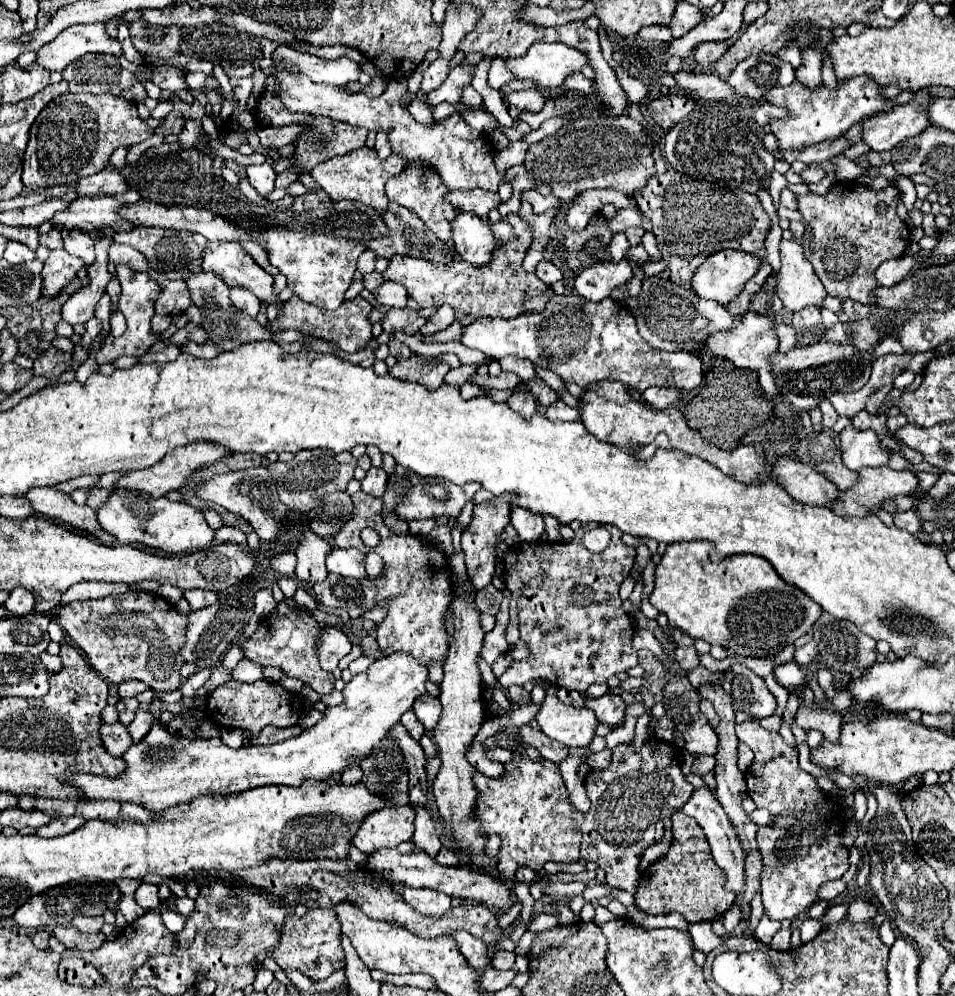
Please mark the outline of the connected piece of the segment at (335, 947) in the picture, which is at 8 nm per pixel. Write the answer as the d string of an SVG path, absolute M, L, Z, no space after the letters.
M307 910L301 918L297 914L289 914L283 924L281 940L271 950L271 956L283 970L295 968L311 980L325 980L335 970L343 968L345 956L341 946L341 932L337 928L337 916L333 916L333 910Z

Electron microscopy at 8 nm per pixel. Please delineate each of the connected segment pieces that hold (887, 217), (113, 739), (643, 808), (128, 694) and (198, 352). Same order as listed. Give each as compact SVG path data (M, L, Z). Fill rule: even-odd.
M835 182L825 196L817 196L817 194L797 196L797 210L801 212L803 220L807 222L807 226L813 232L813 240L809 242L809 246L803 246L805 258L813 264L817 278L821 280L821 284L825 286L825 290L831 296L835 296L839 300L849 298L859 304L877 304L875 290L879 288L879 284L875 280L875 270L885 260L901 258L909 246L909 240L911 240L909 226L895 212L897 202L899 202L899 190L895 186L875 192L859 182ZM879 204L885 204L887 210L879 212L879 208L877 208Z
M115 722L115 724L103 724L99 728L99 738L105 746L105 750L115 756L115 758L121 758L127 748L131 746L131 740L129 740L129 732L127 728L121 724L121 722Z
M649 740L635 752L631 746L615 746L611 764L605 770L593 770L589 772L585 780L587 796L591 800L591 810L585 816L585 824L581 824L583 840L581 840L581 858L595 862L599 868L605 870L607 874L607 886L611 888L623 888L631 894L637 890L637 880L639 880L639 860L643 852L651 846L657 844L663 838L663 822L671 818L675 810L681 810L685 802L693 794L693 786L685 780L685 774L681 772L679 766L679 754L677 750L661 740Z
M121 682L117 690L119 690L119 696L121 696L121 698L133 698L133 696L137 696L139 692L149 690L149 686L147 686L145 682Z
M207 340L205 344L187 342L187 344L181 346L181 352L187 352L187 354L191 354L191 356L195 356L195 358L213 358L213 356L217 356L221 350L215 348L215 344L213 344L211 340Z

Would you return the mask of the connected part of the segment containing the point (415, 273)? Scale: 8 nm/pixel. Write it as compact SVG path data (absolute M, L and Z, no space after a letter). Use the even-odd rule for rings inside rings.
M509 214L507 222L513 226L515 238L509 240L505 246L501 246L493 254L493 262L483 268L473 268L469 262L453 262L453 264L433 264L429 260L411 258L411 256L393 256L389 262L389 268L385 270L383 278L393 280L405 286L407 294L417 300L421 308L441 306L449 304L455 310L455 320L465 324L475 322L477 318L502 318L510 319L523 313L523 302L527 298L539 296L546 292L548 286L535 274L527 274L521 266L529 242L531 242L531 228L527 222L523 222L517 214Z

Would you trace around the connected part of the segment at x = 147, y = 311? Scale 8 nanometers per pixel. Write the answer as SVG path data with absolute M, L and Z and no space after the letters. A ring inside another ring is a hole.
M123 264L117 266L117 276L123 286L119 310L127 318L127 332L121 338L113 338L111 334L107 336L107 340L101 344L101 350L97 352L97 364L115 362L119 356L141 356L149 350L149 346L153 346L159 340L159 336L151 334L151 318L155 313L155 302L159 296L159 284L147 272L135 272Z

